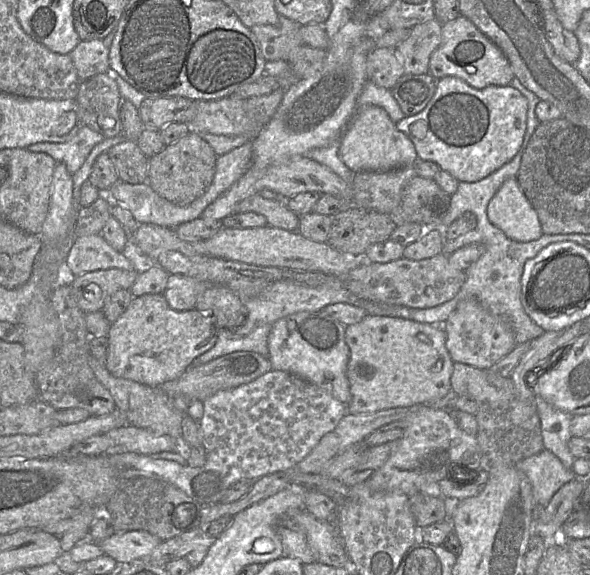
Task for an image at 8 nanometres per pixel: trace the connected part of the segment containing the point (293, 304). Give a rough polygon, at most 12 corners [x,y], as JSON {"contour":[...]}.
{"contour":[[345,278],[313,287],[274,282],[243,299],[244,324],[218,328],[214,346],[192,365],[239,351],[269,357],[277,320],[360,299]]}

